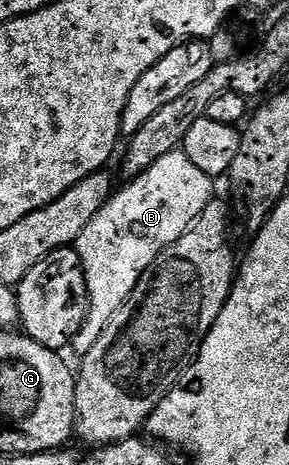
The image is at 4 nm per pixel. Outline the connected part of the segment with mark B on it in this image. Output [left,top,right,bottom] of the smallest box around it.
[72,149,215,356]

